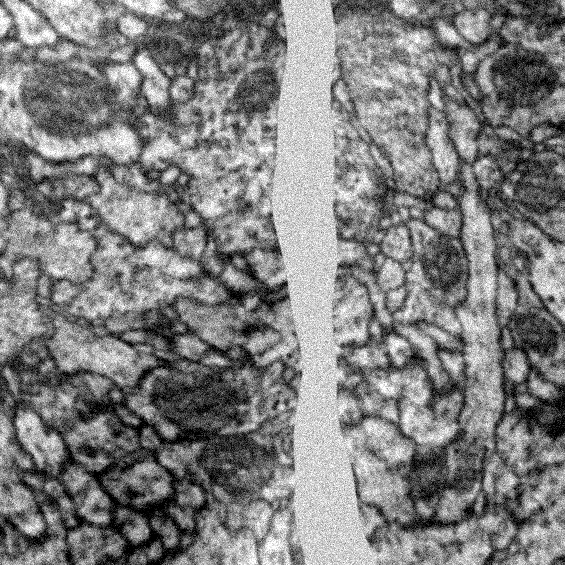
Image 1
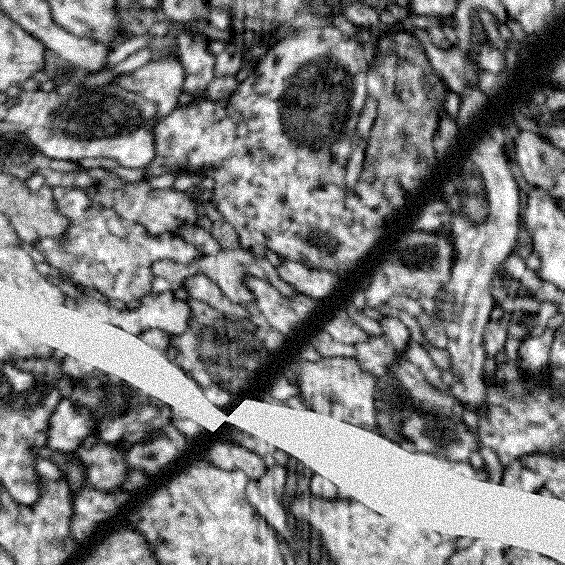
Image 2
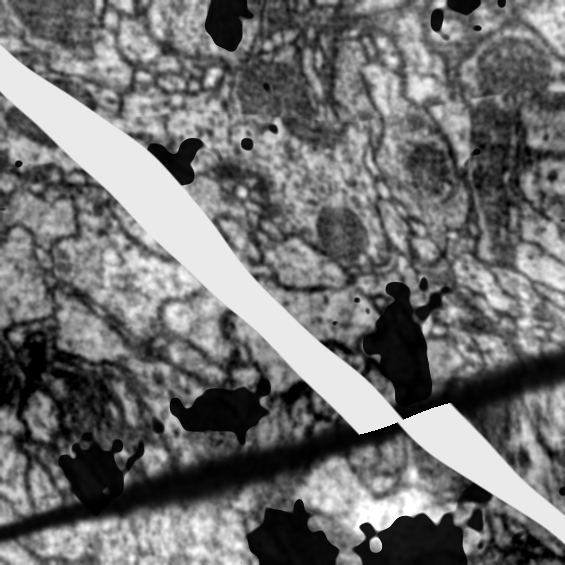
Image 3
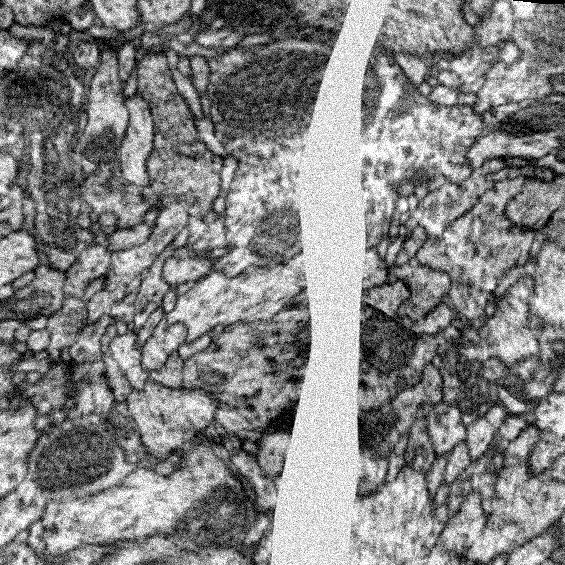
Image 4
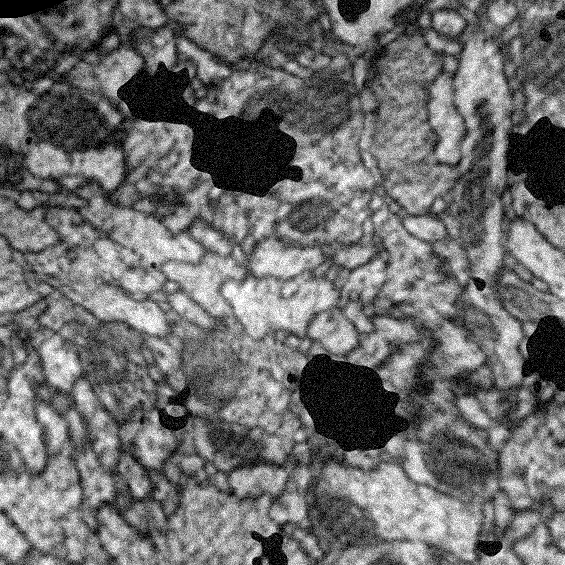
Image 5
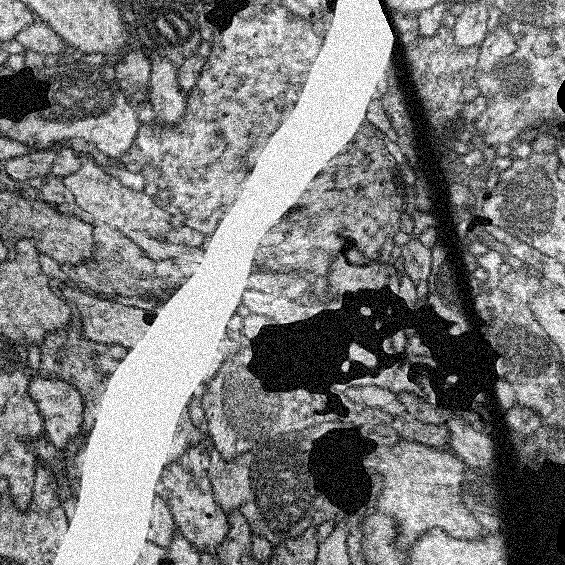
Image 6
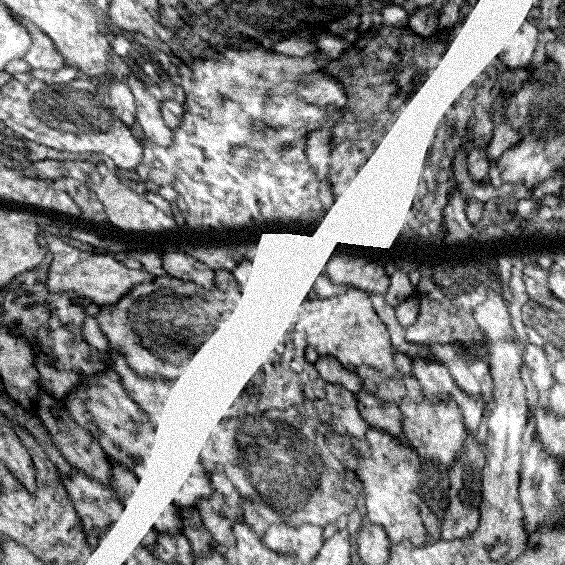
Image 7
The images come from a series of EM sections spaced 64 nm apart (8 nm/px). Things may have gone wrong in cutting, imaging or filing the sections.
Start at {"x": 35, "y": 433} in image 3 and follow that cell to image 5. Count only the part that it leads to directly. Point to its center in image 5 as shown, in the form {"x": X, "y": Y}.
{"x": 59, "y": 358}

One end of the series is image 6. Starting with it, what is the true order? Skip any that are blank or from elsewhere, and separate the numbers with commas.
6, 7, 1, 2, 5, 4, 3

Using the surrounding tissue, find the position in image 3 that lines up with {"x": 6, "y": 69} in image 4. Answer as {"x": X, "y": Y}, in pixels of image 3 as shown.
{"x": 552, "y": 38}

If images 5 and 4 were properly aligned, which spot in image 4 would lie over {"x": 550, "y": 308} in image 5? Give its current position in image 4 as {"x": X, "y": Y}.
{"x": 11, "y": 307}

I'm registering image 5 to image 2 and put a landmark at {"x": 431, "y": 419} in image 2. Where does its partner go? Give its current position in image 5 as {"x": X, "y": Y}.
{"x": 450, "y": 446}

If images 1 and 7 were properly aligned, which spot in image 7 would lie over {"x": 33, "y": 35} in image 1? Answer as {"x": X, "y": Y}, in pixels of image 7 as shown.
{"x": 38, "y": 56}

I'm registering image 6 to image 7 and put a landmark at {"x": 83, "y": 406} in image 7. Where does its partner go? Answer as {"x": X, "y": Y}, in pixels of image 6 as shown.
{"x": 168, "y": 481}

